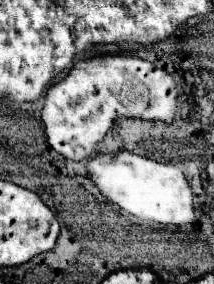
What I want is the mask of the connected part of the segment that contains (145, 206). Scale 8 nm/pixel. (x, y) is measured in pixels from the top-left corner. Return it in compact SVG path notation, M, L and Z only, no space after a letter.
M123 150L117 154L103 154L89 160L87 170L101 194L105 194L113 204L137 218L169 226L185 226L197 220L193 206L195 194L191 190L191 182L173 164L161 164L151 158Z

